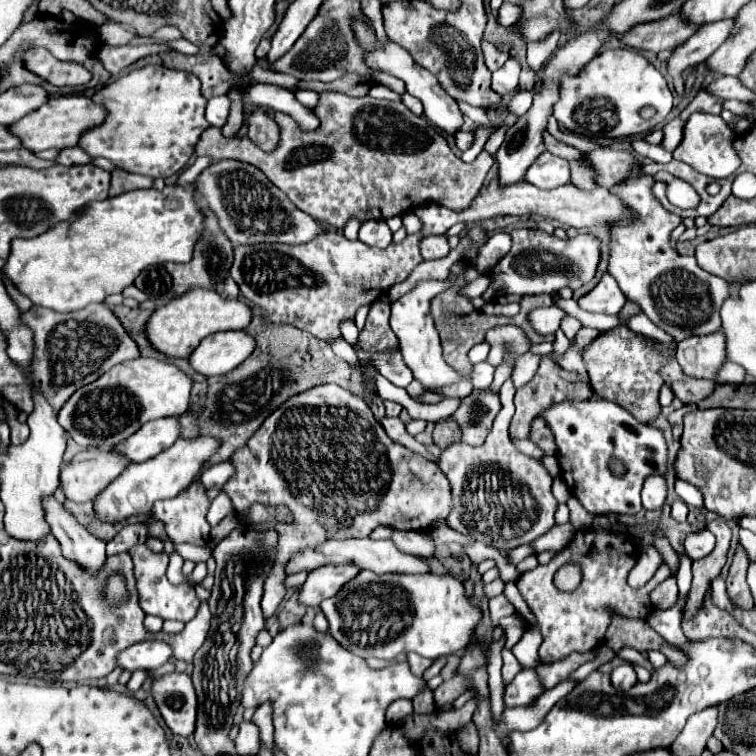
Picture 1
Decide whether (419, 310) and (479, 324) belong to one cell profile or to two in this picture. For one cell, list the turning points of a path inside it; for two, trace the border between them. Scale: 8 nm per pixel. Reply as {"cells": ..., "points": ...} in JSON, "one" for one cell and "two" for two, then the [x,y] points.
{"cells":"two","points":[[447,279],[455,278],[453,286],[430,302],[430,313],[440,336],[444,357]]}

